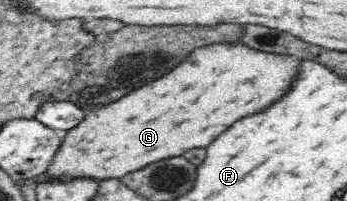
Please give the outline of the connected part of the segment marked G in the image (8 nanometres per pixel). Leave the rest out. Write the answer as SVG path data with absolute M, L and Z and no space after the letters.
M209 45L209 47L201 47L201 49L193 51L193 55L189 55L189 59L185 63L177 65L171 73L166 72L164 76L161 76L161 79L152 80L149 82L149 85L145 84L129 92L129 95L121 96L121 99L105 107L91 111L82 123L79 123L79 125L66 132L62 132L62 143L53 160L49 163L49 167L47 167L47 177L50 179L47 183L71 183L84 181L85 179L101 183L109 181L109 179L121 179L127 174L132 174L134 171L143 170L145 166L151 166L152 163L164 162L165 159L184 156L185 151L189 151L189 149L207 147L223 131L227 131L229 127L232 127L237 119L241 119L245 115L251 115L253 111L261 111L262 108L269 107L269 103L273 103L275 99L279 99L285 93L285 89L289 88L290 80L294 77L293 71L297 71L297 63L298 59L297 61L291 61L291 57L273 55L273 53L259 53L259 51L253 51L253 49L245 47L245 45Z

